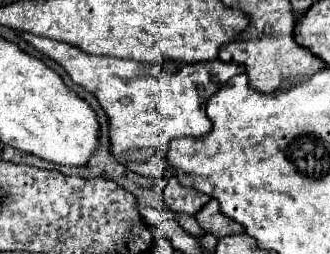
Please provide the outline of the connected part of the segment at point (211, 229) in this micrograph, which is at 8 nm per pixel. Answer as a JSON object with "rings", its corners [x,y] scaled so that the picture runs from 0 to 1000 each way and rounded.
{"rings":[[[639,783],[621,815],[609,815],[609,831],[591,846],[591,862],[621,917],[639,917],[652,933],[724,925],[724,917],[742,909],[718,870],[706,870],[688,846],[670,839],[658,783]]]}

